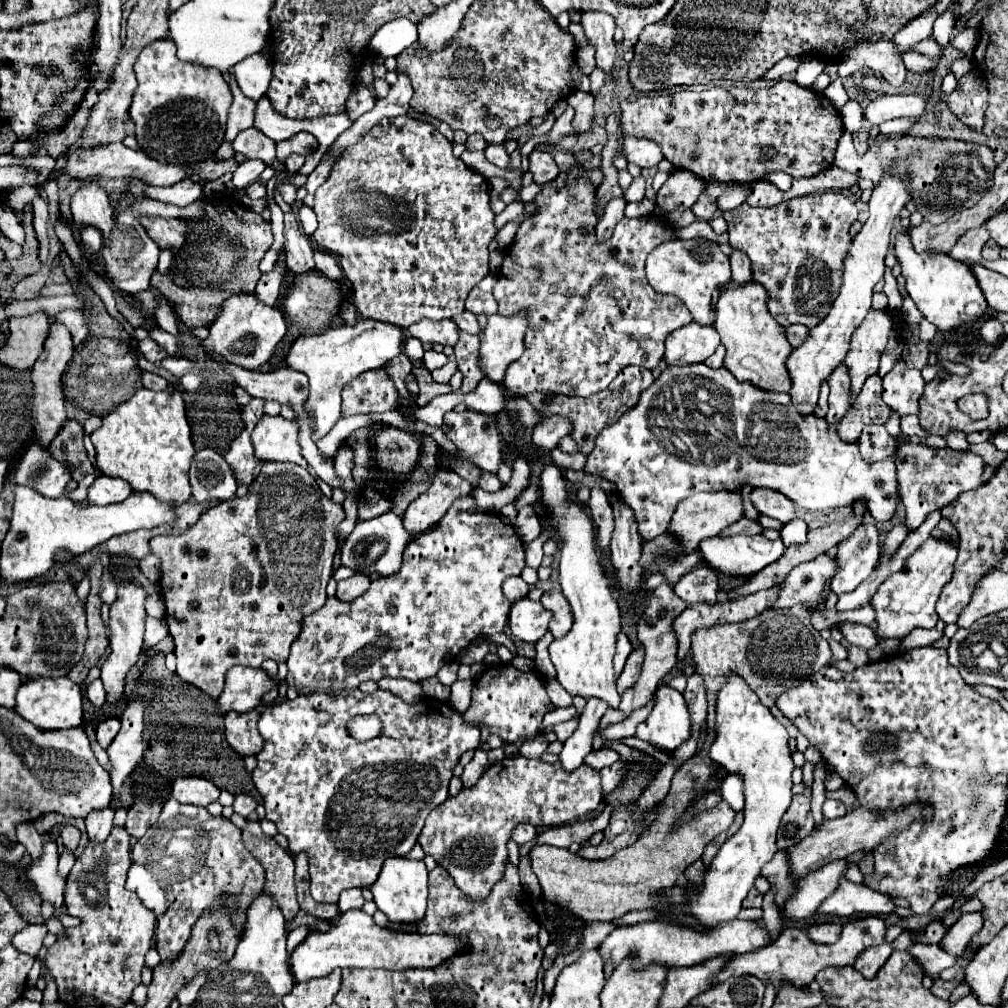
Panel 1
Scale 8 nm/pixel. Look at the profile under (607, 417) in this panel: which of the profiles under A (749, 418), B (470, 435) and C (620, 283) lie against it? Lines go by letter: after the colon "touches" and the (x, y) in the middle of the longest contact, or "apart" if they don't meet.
A: touches (620, 417)
B: apart
C: touches (603, 388)

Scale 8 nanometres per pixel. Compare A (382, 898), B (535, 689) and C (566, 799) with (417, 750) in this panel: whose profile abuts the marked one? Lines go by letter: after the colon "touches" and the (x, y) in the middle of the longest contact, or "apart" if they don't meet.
A: touches (382, 867)
B: touches (468, 721)
C: touches (426, 818)

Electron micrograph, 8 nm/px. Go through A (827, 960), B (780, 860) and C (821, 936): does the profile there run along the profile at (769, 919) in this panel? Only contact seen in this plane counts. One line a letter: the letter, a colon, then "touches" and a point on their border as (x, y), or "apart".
A: touches (778, 935)
B: touches (774, 898)
C: apart

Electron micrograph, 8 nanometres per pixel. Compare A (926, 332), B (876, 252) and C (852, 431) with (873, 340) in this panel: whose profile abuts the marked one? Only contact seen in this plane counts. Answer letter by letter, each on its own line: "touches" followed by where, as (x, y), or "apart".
A: apart
B: touches (852, 335)
C: touches (861, 388)

